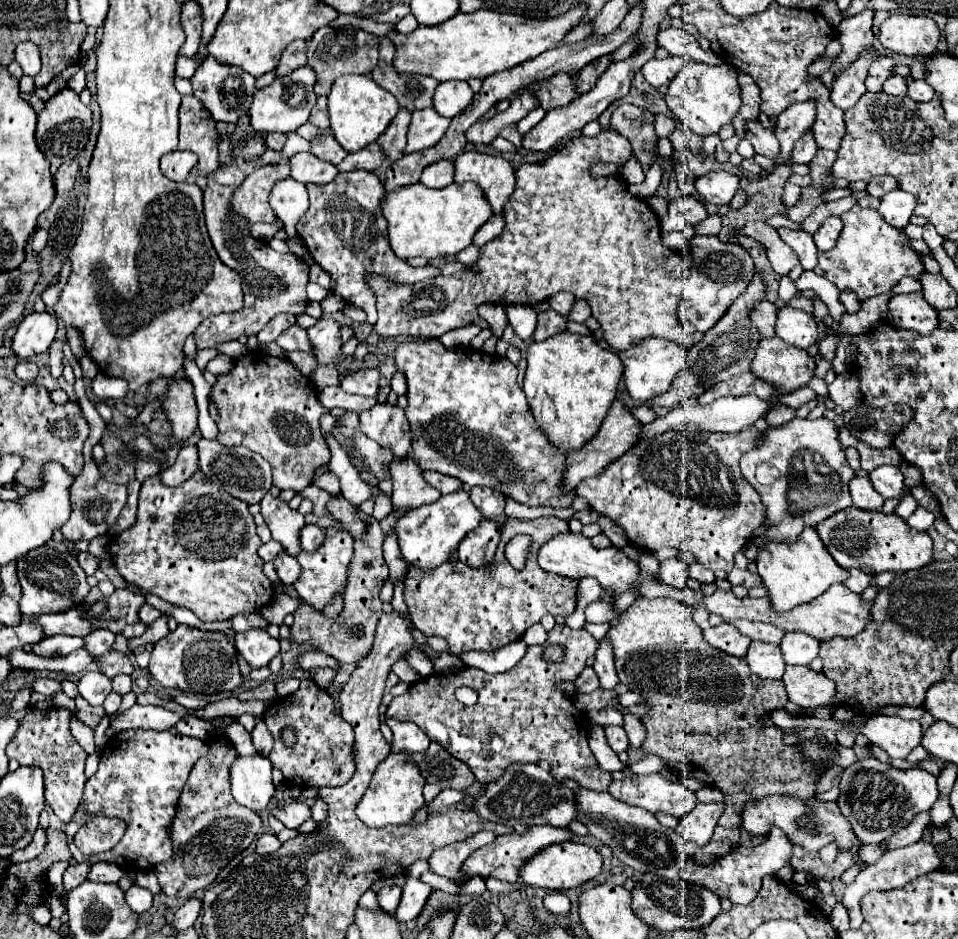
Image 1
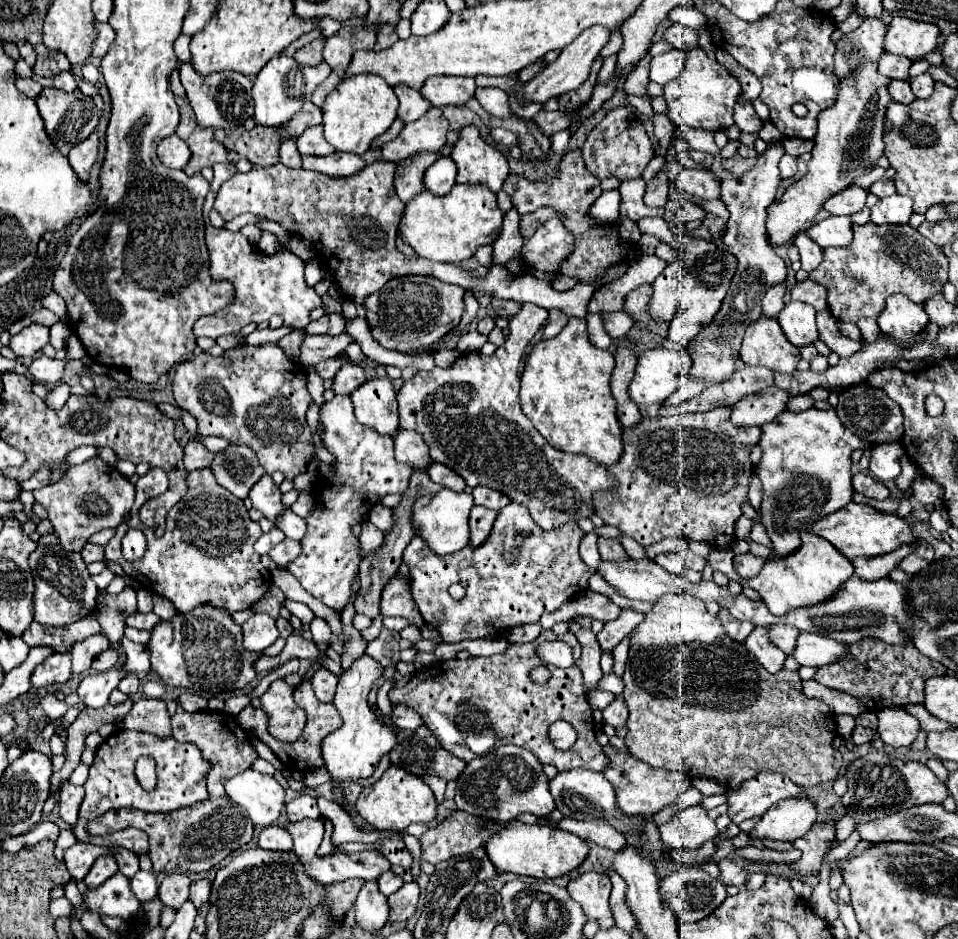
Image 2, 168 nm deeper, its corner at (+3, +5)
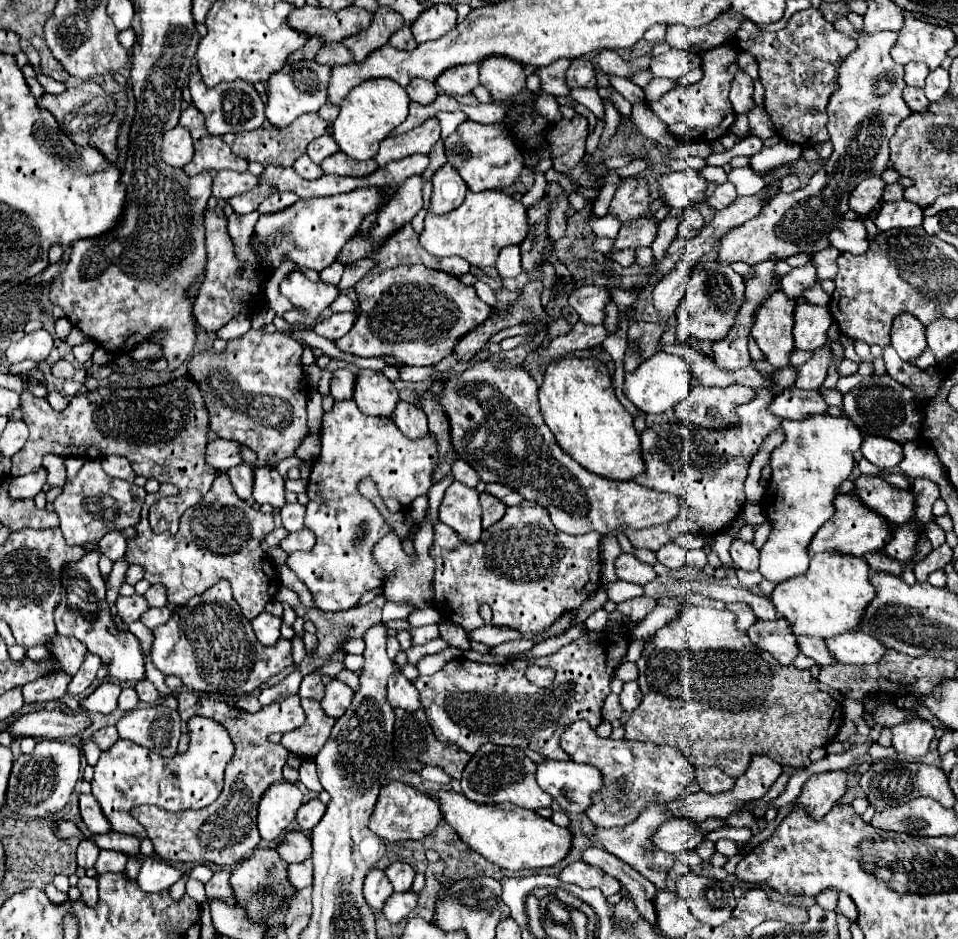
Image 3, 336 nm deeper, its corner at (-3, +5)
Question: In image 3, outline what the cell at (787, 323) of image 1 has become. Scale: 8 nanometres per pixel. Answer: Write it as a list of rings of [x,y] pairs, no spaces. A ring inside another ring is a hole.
[[[796,304],[794,308],[794,346],[800,350],[816,350],[826,342],[826,332],[832,324],[828,306]]]

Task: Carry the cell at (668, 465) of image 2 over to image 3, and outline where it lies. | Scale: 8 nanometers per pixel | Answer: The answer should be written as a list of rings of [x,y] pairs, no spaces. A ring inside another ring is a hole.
[[[756,390],[756,398],[748,404],[738,406],[738,422],[728,428],[708,430],[702,426],[694,426],[692,422],[666,422],[654,424],[640,432],[640,446],[644,458],[644,472],[634,478],[636,484],[646,486],[656,492],[674,494],[680,500],[680,514],[660,526],[650,526],[644,530],[624,528],[626,538],[632,546],[658,550],[672,538],[682,532],[694,534],[716,534],[726,530],[736,516],[740,516],[744,506],[744,480],[748,474],[748,466],[762,446],[764,438],[780,428],[782,418],[774,418],[766,410],[774,390]]]

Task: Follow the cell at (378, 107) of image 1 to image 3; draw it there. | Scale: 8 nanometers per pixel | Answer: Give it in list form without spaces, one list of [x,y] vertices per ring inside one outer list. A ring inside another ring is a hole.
[[[374,78],[362,82],[354,88],[340,104],[340,114],[334,120],[332,136],[342,152],[346,152],[354,160],[370,160],[376,156],[380,142],[402,124],[408,116],[408,94],[406,90],[388,78]]]

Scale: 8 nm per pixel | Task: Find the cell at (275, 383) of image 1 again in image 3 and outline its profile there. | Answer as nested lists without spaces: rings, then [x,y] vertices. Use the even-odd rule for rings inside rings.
[[[248,330],[236,340],[228,340],[224,352],[214,352],[208,348],[194,354],[188,360],[188,376],[202,390],[202,398],[210,416],[210,430],[224,440],[236,440],[258,454],[260,462],[266,462],[270,468],[276,468],[280,460],[296,454],[296,448],[308,436],[306,424],[306,400],[308,400],[308,380],[300,362],[302,346],[286,334],[262,334],[260,330]]]

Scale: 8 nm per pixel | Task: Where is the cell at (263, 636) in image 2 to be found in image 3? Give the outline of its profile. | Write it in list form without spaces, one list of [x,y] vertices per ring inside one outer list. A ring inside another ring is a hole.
[[[262,612],[252,620],[256,638],[264,644],[264,646],[274,646],[280,638],[280,626],[282,626],[282,618]]]

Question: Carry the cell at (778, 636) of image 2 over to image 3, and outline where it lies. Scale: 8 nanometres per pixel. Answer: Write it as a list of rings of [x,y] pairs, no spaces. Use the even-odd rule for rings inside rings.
[[[796,636],[800,654],[806,654],[808,658],[812,658],[818,666],[824,664],[832,664],[834,658],[830,658],[830,652],[826,650],[826,644],[822,638],[814,638],[814,636]]]

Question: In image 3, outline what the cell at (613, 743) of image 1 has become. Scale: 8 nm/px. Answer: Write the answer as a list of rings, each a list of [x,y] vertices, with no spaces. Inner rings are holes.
[[[628,682],[624,684],[624,690],[620,694],[620,706],[624,712],[632,712],[640,706],[640,700],[642,700],[642,694],[640,694],[640,688],[636,682]]]

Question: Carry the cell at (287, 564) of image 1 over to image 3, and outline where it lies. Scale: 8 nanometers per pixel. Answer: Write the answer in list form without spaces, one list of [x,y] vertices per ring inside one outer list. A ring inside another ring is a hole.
[[[300,530],[300,532],[294,532],[294,534],[288,534],[282,542],[280,542],[280,548],[286,552],[286,554],[292,554],[292,552],[308,552],[314,548],[314,534],[310,534],[310,530]]]

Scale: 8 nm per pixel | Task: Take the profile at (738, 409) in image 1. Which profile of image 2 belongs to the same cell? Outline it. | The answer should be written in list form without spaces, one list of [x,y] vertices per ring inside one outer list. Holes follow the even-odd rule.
[[[770,386],[768,394],[754,394],[736,402],[732,406],[732,422],[740,426],[762,426],[788,408],[788,398],[788,390]]]

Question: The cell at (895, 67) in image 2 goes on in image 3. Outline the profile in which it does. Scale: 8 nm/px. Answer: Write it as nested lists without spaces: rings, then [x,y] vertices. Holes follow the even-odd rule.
[[[908,62],[906,64],[906,74],[904,74],[906,86],[924,88],[924,80],[926,80],[928,72],[930,72],[928,66],[922,66],[922,62]]]

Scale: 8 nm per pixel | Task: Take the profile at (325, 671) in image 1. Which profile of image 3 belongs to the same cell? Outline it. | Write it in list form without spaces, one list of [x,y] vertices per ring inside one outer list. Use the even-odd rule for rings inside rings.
[[[332,678],[326,684],[324,698],[320,700],[322,710],[328,716],[332,716],[332,718],[340,718],[346,712],[346,708],[350,706],[350,698],[352,696],[354,696],[354,690],[350,686],[346,686],[344,682],[340,682],[338,678]]]

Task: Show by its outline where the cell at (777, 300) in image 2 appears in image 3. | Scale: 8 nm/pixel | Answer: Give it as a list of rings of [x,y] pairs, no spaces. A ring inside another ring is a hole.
[[[806,264],[806,266],[800,266],[800,268],[794,268],[790,274],[786,274],[782,280],[780,280],[780,290],[796,300],[802,296],[802,290],[812,286],[816,282],[816,270],[814,270],[814,264]]]

